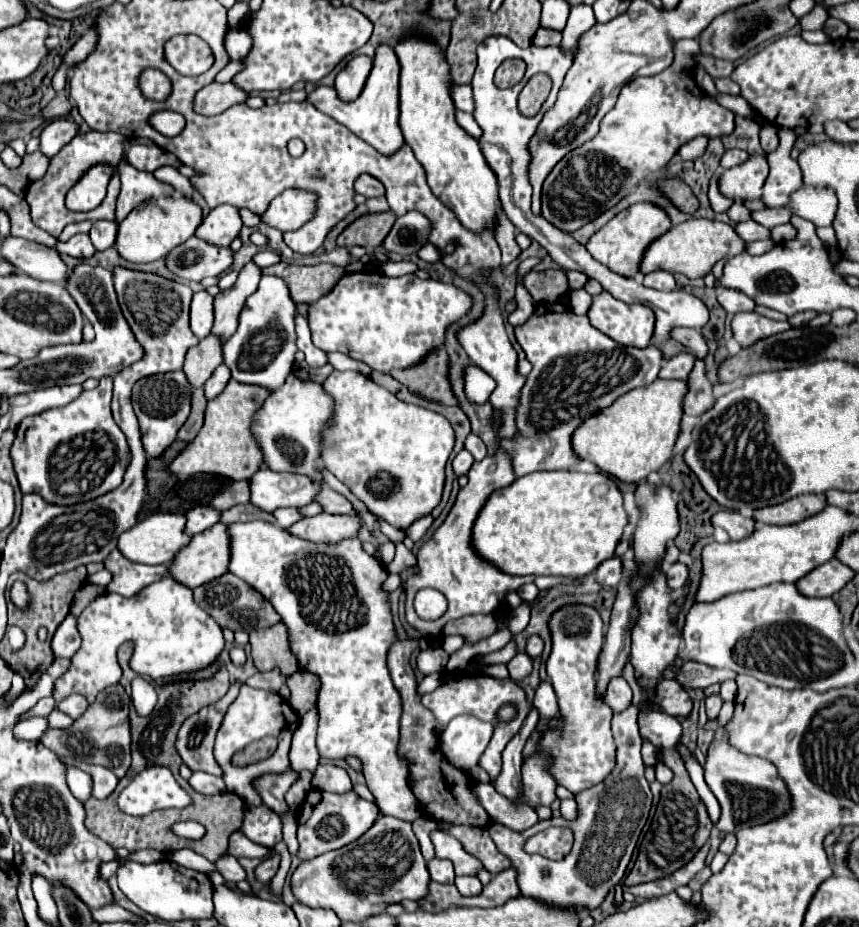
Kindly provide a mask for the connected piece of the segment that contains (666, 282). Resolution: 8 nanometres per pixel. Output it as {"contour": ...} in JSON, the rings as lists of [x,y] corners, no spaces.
{"contour":[[[652,271],[648,275],[644,275],[644,281],[642,281],[646,287],[652,287],[652,289],[660,289],[660,291],[672,291],[676,287],[676,281],[674,281],[674,275],[670,271]]]}

